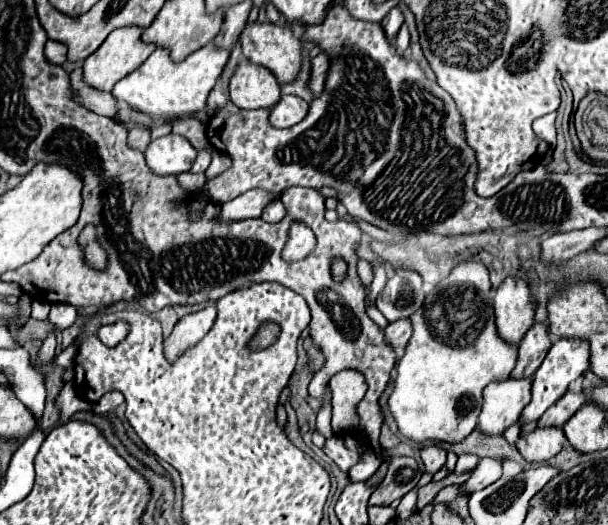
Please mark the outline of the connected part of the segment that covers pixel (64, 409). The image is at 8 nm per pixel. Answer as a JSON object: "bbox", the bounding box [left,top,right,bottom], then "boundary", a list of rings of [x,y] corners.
{"bbox":[56,381,90,423],"boundary":[[[66,381],[60,389],[60,393],[56,395],[56,409],[60,413],[60,423],[66,423],[76,411],[88,411],[90,409],[90,403],[84,401],[76,389],[74,389],[74,383],[72,381]]]}

